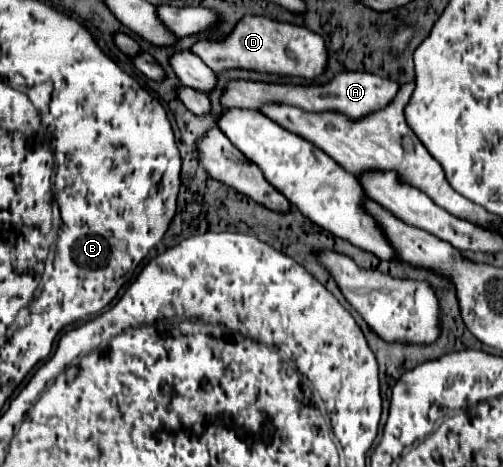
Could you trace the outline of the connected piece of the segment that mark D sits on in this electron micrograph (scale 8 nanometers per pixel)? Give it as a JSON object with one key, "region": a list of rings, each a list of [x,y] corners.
{"region":[[[243,16],[233,32],[223,40],[201,38],[191,46],[191,52],[197,54],[213,72],[225,68],[249,68],[257,72],[275,72],[281,76],[303,76],[307,80],[317,78],[325,70],[327,62],[327,50],[321,36],[303,26],[275,22],[261,16]]]}

